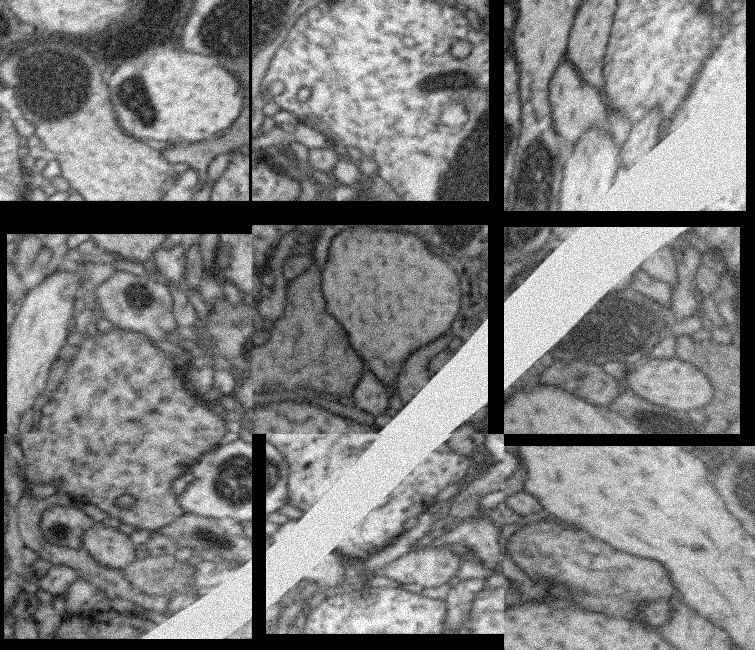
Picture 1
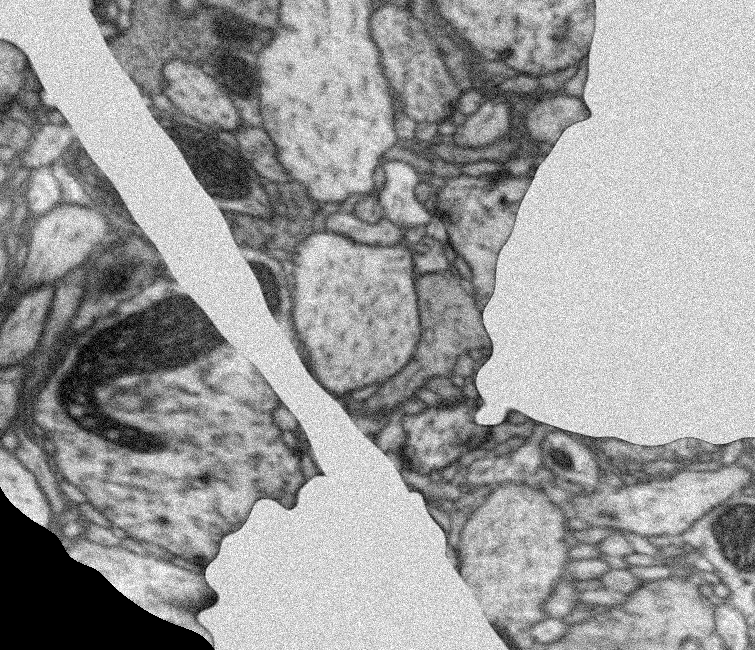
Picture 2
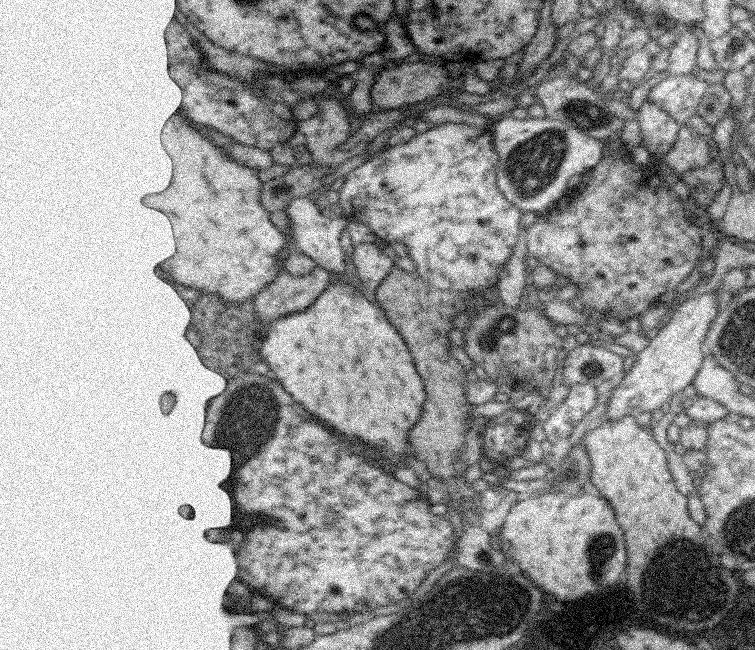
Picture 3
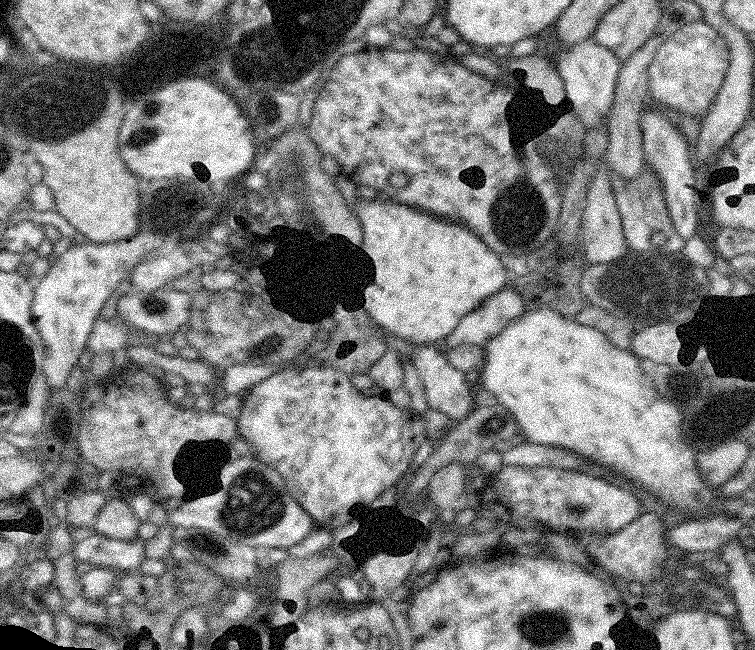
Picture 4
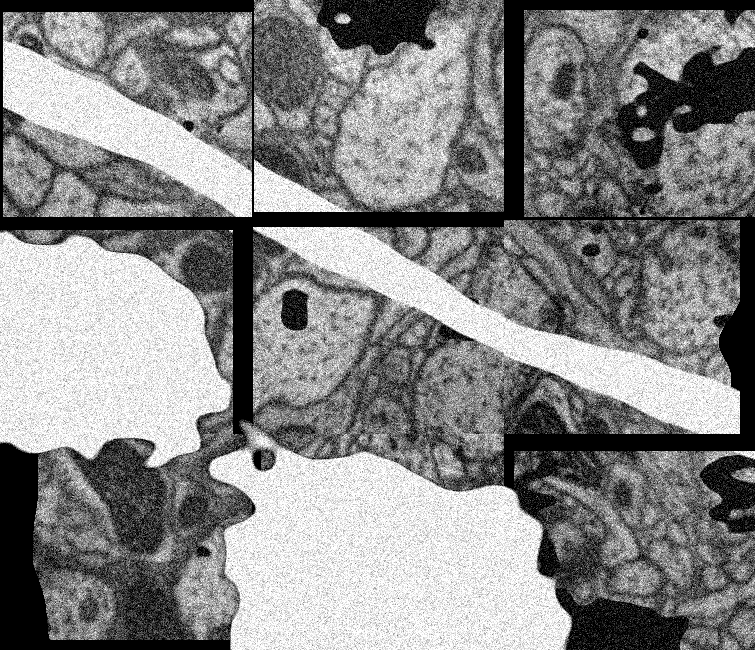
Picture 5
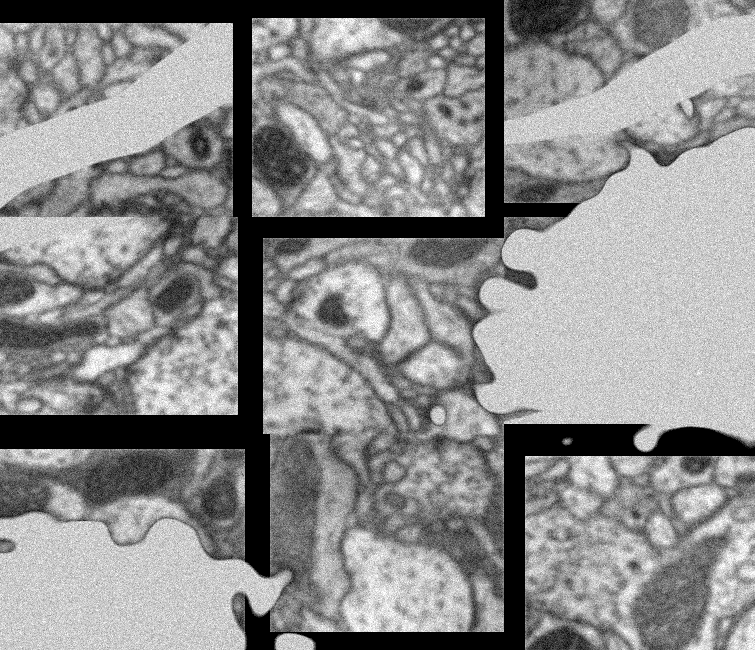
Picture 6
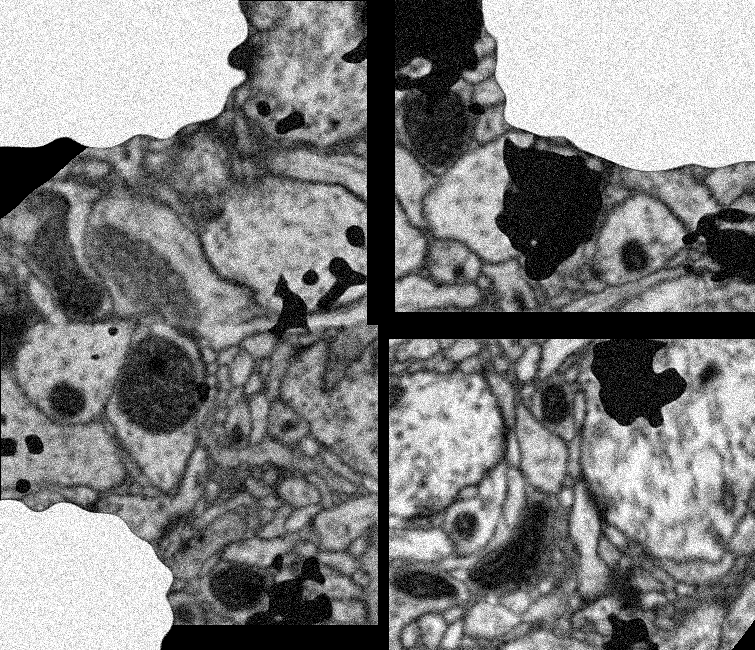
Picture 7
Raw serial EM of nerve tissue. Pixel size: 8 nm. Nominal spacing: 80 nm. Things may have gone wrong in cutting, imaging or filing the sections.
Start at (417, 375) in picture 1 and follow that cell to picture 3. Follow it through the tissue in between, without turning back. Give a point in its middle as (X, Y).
(288, 294)

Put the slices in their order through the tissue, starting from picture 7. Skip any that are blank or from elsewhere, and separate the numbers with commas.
7, 6, 5, 4, 3, 2, 1

